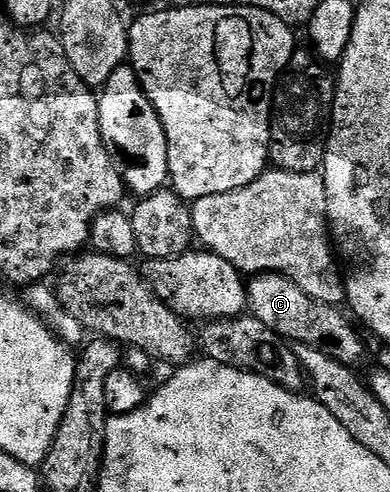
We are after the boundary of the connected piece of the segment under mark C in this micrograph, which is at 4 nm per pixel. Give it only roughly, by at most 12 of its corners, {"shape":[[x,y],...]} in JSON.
{"shape":[[281,274],[255,275],[251,315],[353,368],[365,339],[343,309]]}

